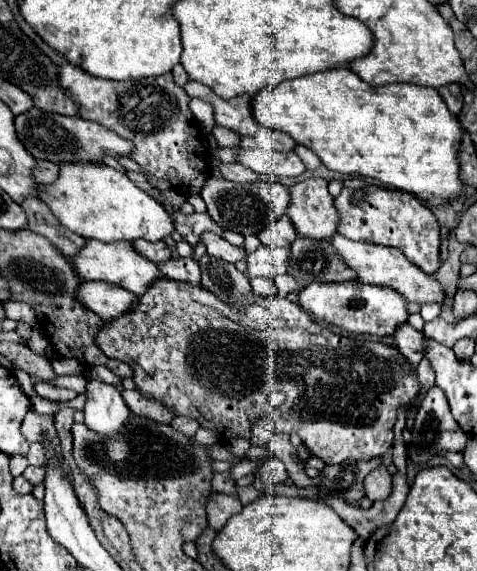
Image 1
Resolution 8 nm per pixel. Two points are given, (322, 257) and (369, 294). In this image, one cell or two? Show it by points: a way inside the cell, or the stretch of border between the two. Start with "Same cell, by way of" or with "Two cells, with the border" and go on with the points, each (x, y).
Two cells, with the border (304, 286), (315, 282), (343, 283), (354, 282), (359, 280)

